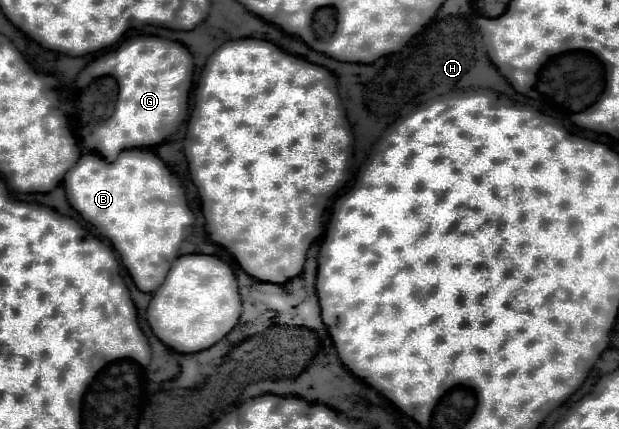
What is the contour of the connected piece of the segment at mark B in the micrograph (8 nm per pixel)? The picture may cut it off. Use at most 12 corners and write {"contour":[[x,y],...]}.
{"contour":[[150,150],[82,154],[68,204],[136,288],[162,284],[194,214]]}

